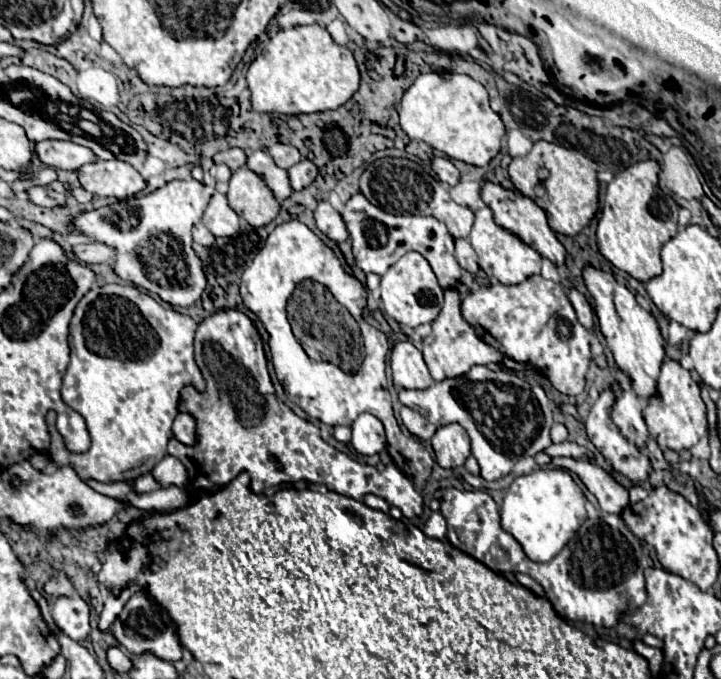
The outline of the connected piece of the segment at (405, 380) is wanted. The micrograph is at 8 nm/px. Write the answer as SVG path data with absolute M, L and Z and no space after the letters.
M397 342L391 352L391 370L395 388L423 390L433 384L423 354L411 342Z

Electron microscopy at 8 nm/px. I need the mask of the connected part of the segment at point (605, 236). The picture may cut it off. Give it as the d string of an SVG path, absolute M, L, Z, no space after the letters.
M655 160L637 162L619 172L607 186L605 204L597 226L599 252L619 270L639 282L649 282L661 274L661 246L677 234L679 204L659 188L659 164Z

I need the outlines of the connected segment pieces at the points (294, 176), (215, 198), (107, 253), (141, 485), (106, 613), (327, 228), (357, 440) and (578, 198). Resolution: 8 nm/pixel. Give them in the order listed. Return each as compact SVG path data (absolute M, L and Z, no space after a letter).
M301 160L293 168L289 168L287 174L289 174L291 188L297 192L297 190L303 190L305 186L309 186L315 180L317 166L313 162L309 162L309 160Z
M215 192L205 208L203 224L213 236L233 236L239 230L239 216L227 204L227 196Z
M85 242L85 244L75 244L73 246L77 258L81 258L85 264L111 264L115 258L115 250L107 244L101 242Z
M145 474L145 476L139 476L131 488L133 490L155 490L155 488L159 488L159 484L157 484L157 480L153 480L151 474Z
M125 588L123 592L121 592L121 596L109 596L107 598L107 602L105 602L105 608L103 608L103 612L101 612L101 618L99 618L99 630L101 632L109 632L111 630L111 626L113 626L113 622L115 622L115 618L121 614L121 608L125 606L125 602L131 598L131 592L129 592L129 588Z
M319 202L317 208L315 208L315 212L313 212L313 218L315 218L317 228L325 236L329 236L331 240L335 240L335 242L341 244L341 242L345 242L349 238L341 214L329 202Z
M363 412L357 416L357 420L353 422L353 448L359 454L371 456L371 454L379 454L381 450L385 450L387 440L385 440L385 430L379 418L375 418L369 412Z
M545 140L533 144L533 148L521 156L513 158L509 164L509 176L515 190L531 198L539 208L545 210L549 226L565 236L579 234L597 212L597 164L577 150L569 150Z

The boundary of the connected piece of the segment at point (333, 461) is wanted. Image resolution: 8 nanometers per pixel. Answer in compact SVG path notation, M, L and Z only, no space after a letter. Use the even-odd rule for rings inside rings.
M229 308L207 316L197 328L195 358L207 380L207 390L203 394L197 390L181 390L181 412L187 412L195 418L197 442L193 446L185 446L177 440L169 442L169 454L179 458L187 468L189 496L199 494L201 490L225 486L239 472L247 470L251 474L251 488L257 494L263 492L263 486L295 484L299 480L307 480L325 484L327 488L355 500L361 500L365 494L381 496L387 500L387 504L398 507L408 519L421 514L421 494L395 464L387 464L385 470L379 472L369 464L351 460L347 454L329 446L321 438L315 424L299 418L277 396L257 394L257 384L249 372L267 372L267 360L263 340L249 316ZM221 396L227 398L237 412Z

